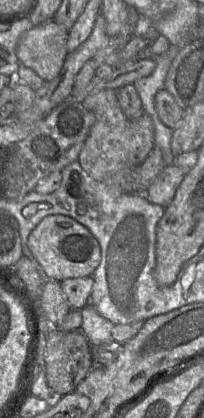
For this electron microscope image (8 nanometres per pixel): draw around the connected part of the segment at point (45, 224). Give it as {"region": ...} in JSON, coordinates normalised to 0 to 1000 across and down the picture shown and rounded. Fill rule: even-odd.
{"region":[[[304,512],[221,517],[147,555],[132,586],[221,660],[279,672],[441,663],[495,624],[495,593],[461,562],[363,522]]]}

